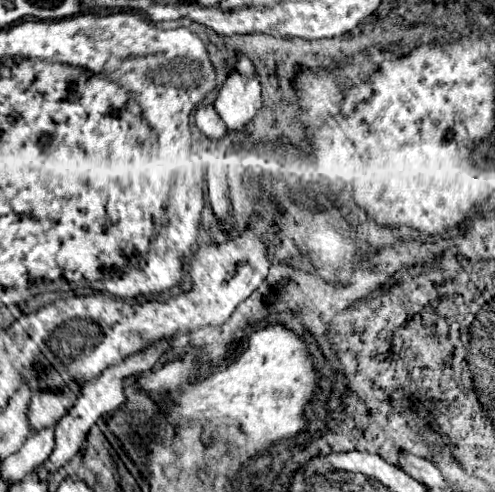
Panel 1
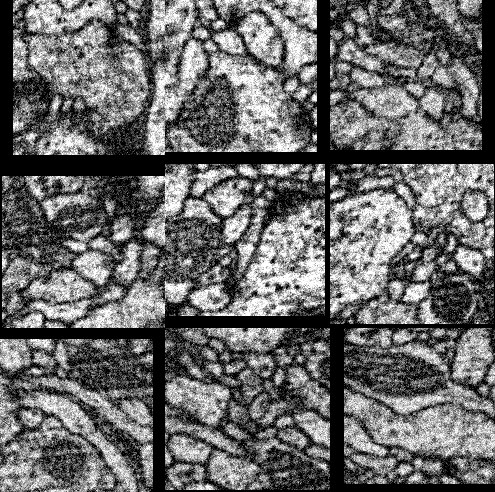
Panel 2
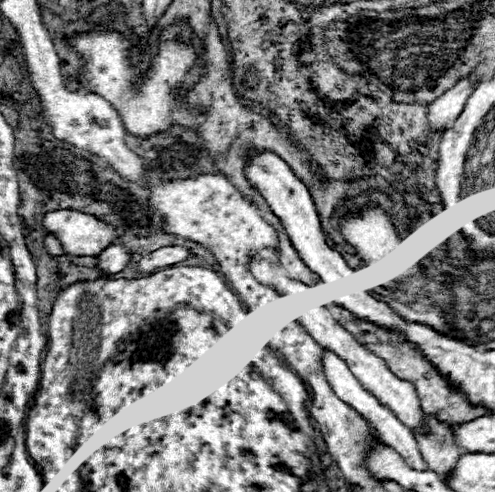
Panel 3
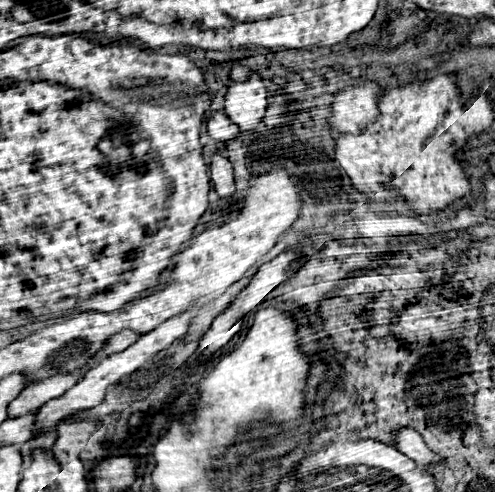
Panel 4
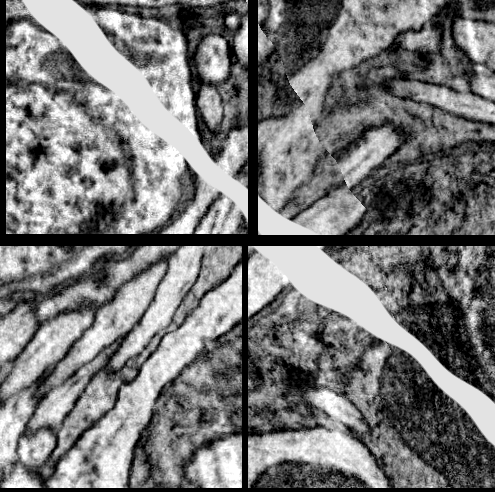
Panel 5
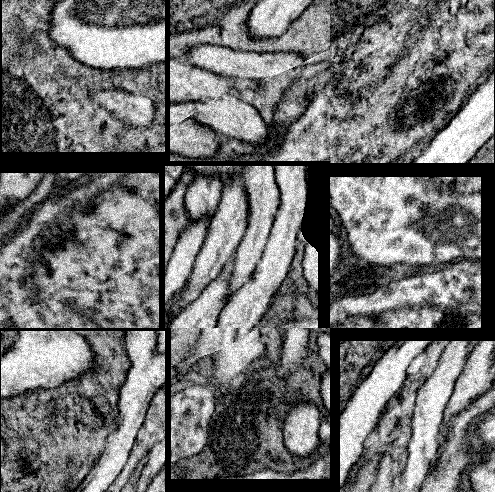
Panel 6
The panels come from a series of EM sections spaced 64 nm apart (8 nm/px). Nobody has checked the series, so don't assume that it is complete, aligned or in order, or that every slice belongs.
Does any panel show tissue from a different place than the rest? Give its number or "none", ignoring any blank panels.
2

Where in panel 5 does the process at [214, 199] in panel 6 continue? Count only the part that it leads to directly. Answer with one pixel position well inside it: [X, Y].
[33, 452]

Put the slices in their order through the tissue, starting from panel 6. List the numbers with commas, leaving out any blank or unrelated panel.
6, 5, 3, 4, 1

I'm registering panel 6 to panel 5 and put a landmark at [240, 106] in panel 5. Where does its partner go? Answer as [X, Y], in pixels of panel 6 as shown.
[295, 351]

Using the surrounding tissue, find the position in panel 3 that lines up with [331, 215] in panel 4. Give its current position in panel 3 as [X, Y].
[223, 148]

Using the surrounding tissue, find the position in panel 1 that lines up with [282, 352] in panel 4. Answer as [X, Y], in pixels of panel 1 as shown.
[276, 371]

